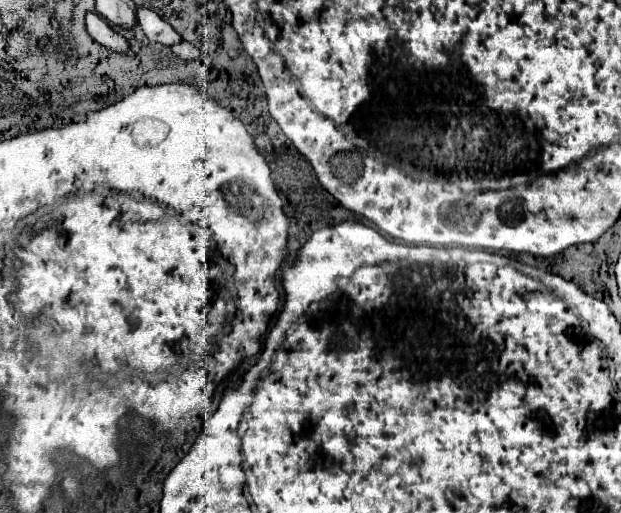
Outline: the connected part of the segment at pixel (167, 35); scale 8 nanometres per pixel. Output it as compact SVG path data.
M138 9L138 25L140 23L142 23L142 31L146 33L146 37L150 41L158 41L158 43L168 45L168 47L182 41L182 37L150 9Z

